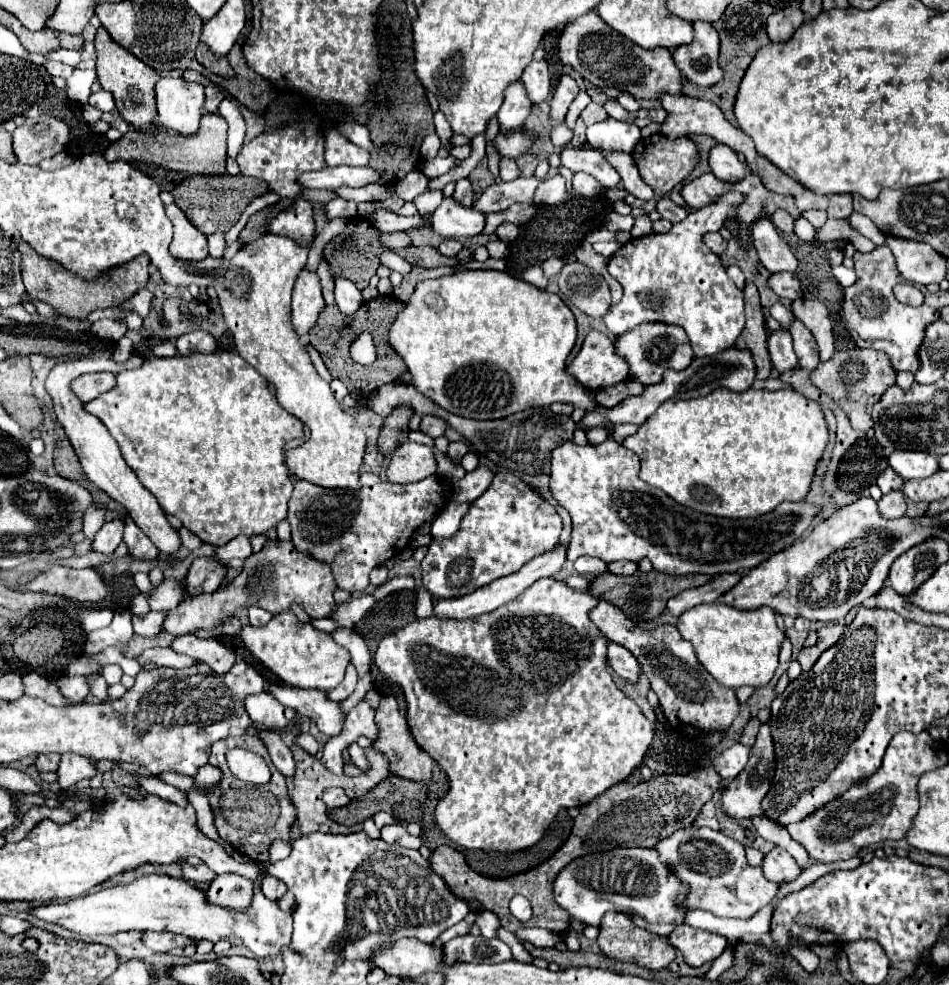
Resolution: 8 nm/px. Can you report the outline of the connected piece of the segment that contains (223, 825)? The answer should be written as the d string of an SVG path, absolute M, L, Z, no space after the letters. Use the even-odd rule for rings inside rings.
M242 735L242 737L226 737L218 743L212 745L212 753L210 753L210 763L220 767L224 777L218 785L208 789L208 799L216 799L218 803L214 805L214 815L216 815L216 827L218 833L232 843L232 847L236 851L240 851L244 857L252 859L254 863L268 863L268 849L274 843L274 839L282 839L286 843L290 843L290 829L296 823L296 811L294 805L288 797L288 789L286 789L286 777L272 765L266 747L262 745L262 741L258 737L252 735ZM230 747L244 747L248 751L254 751L258 755L264 757L264 761L270 765L272 769L272 779L266 785L250 785L250 783L242 783L238 781L228 765L226 765L226 751Z

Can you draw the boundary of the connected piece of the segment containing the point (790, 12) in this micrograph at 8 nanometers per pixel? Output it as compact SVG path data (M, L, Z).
M786 7L776 13L772 13L766 21L766 33L770 41L784 43L788 41L794 31L804 23L804 13L800 7Z

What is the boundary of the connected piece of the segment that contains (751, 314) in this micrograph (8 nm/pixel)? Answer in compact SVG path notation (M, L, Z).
M746 281L744 287L744 303L746 303L746 327L736 339L738 349L750 349L754 355L754 363L758 369L756 383L764 383L770 375L772 363L766 351L766 331L764 331L764 315L758 297L758 289L752 281Z

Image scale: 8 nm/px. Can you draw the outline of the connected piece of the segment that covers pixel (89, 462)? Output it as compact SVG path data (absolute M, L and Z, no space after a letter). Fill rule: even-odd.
M82 357L76 361L66 361L66 363L56 363L56 367L50 371L48 379L46 379L46 391L52 397L54 403L54 413L58 417L58 421L62 423L66 437L74 449L74 453L80 459L82 471L86 473L86 477L104 493L108 493L114 501L118 501L120 505L126 507L128 515L134 519L134 523L138 527L142 527L142 531L150 537L150 541L166 555L174 555L180 551L182 543L180 543L180 535L178 529L174 529L166 515L162 513L158 501L154 499L154 495L144 489L144 485L138 481L136 473L126 465L126 461L120 455L118 443L114 441L114 437L110 435L110 431L102 425L102 421L98 421L96 417L92 417L90 413L84 411L84 403L78 403L74 393L70 393L70 381L74 381L76 377L80 377L82 373L90 373L90 371L112 371L118 373L122 371L122 363L116 363L114 359L104 359L104 357Z

